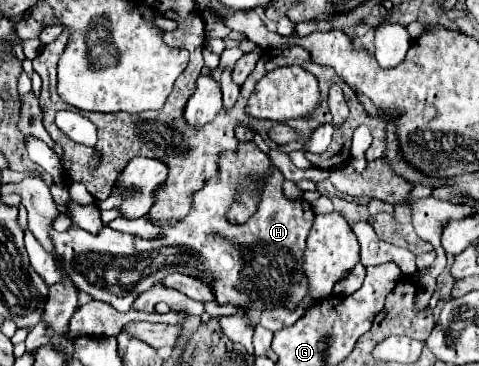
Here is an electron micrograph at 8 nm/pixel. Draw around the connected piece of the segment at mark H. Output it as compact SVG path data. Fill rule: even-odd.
M240 143L236 153L222 153L218 163L220 163L220 173L214 179L210 179L204 185L204 189L200 189L194 195L194 205L192 205L192 211L188 213L188 217L184 221L176 223L176 227L160 225L164 229L164 239L146 241L146 239L140 239L140 237L134 237L128 233L114 231L110 227L102 227L96 235L92 235L92 233L80 229L76 223L72 223L72 227L64 233L54 231L52 233L54 253L60 259L62 271L70 277L70 281L74 281L76 289L90 293L94 299L106 301L106 303L114 305L118 311L126 313L126 311L130 311L132 301L140 293L150 289L154 283L158 283L160 279L164 279L170 273L184 273L184 275L192 275L192 277L206 281L212 287L216 301L220 305L234 303L234 305L250 307L256 311L276 309L276 307L294 309L302 301L302 297L308 295L308 281L304 281L304 275L300 273L300 269L302 269L306 237L308 237L308 231L310 231L312 219L314 219L312 205L308 201L300 201L300 199L288 201L284 197L282 173L272 167L266 153L262 153L256 147L256 143ZM246 177L252 177L252 179L266 177L266 183L262 187L262 197L260 197L256 213L244 225L230 225L226 221L224 213L230 207L230 203L234 201L236 191L242 187Z

